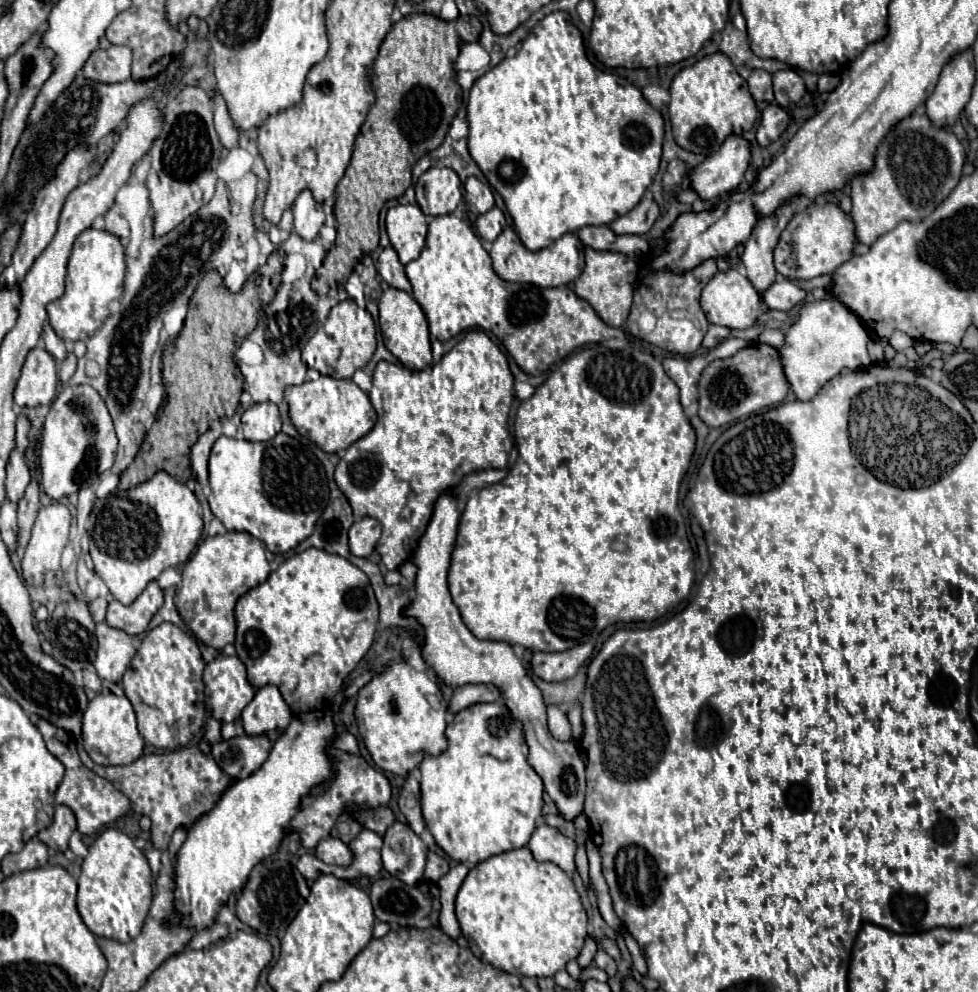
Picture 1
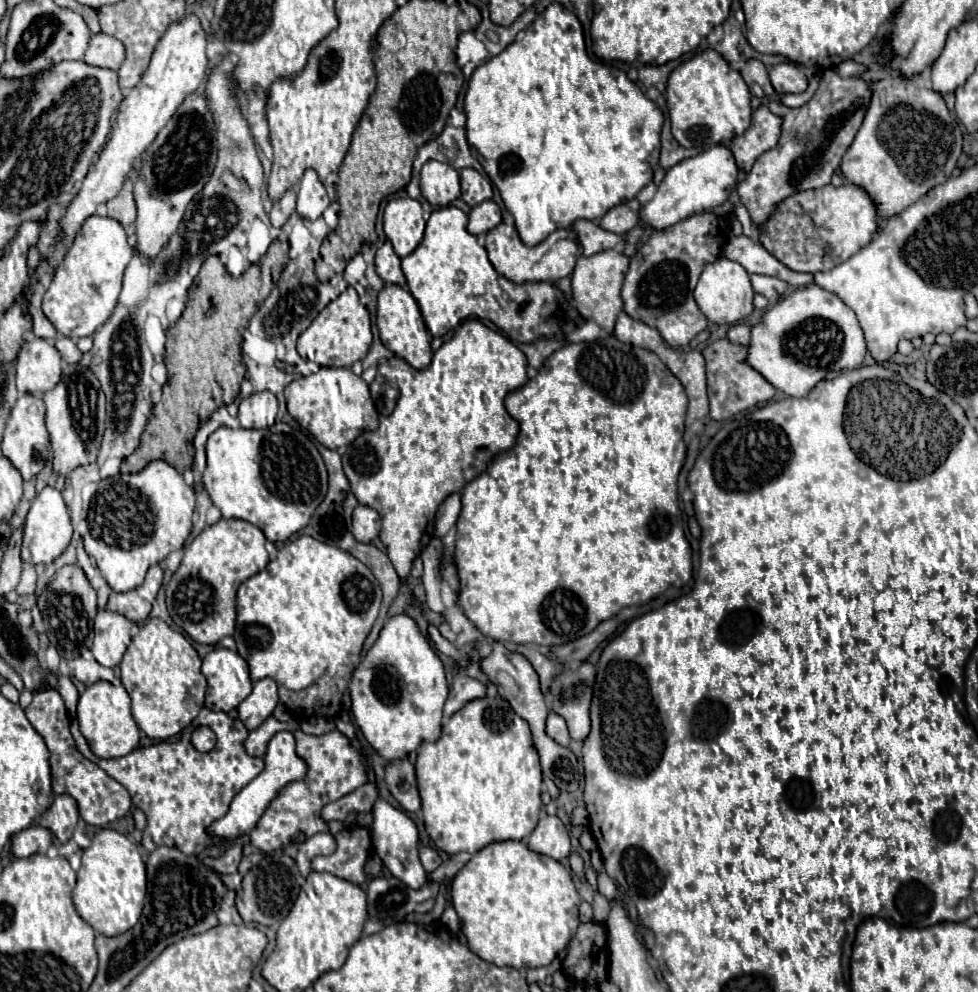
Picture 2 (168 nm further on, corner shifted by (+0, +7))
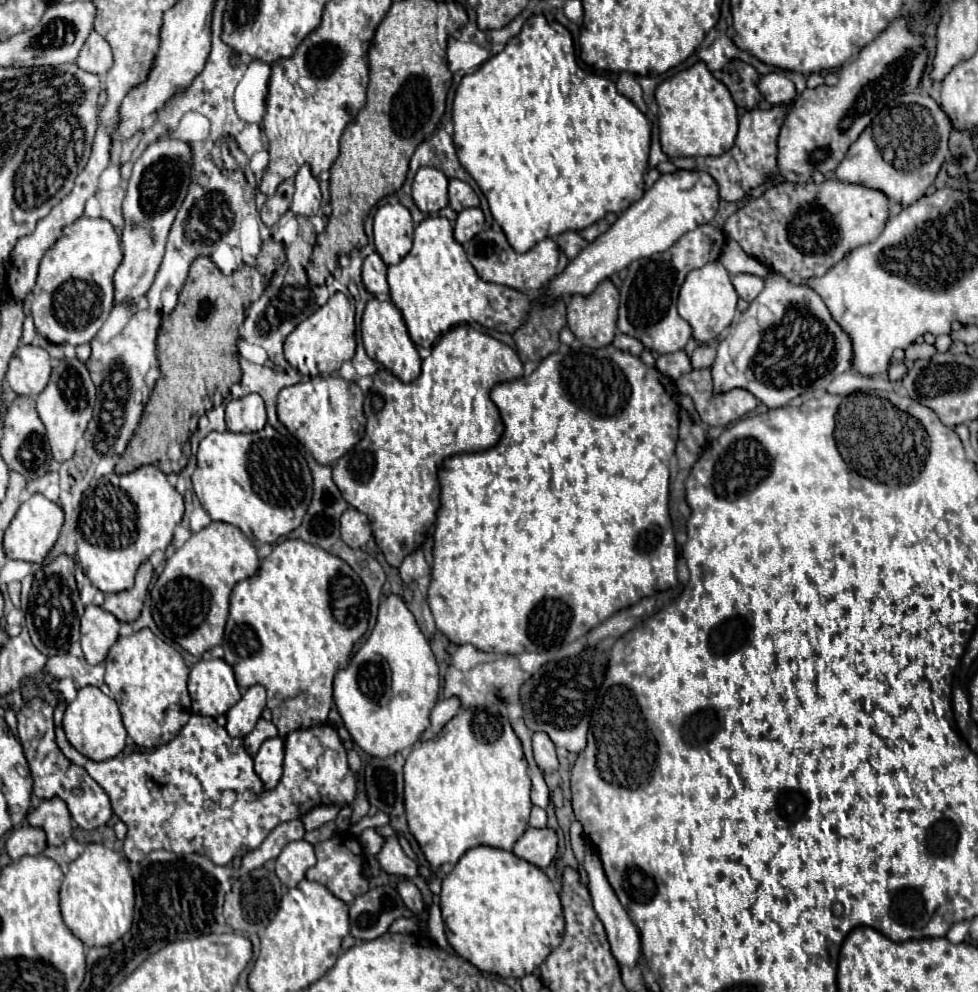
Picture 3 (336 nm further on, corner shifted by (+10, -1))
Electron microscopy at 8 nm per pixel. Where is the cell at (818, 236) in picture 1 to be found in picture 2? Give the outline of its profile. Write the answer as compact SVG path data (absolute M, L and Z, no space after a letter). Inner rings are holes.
M844 182L842 186L826 184L824 188L794 192L792 196L788 196L788 200L782 200L776 206L776 212L772 212L772 216L764 222L764 226L758 228L758 242L790 270L814 274L832 270L836 264L842 264L844 260L854 256L860 248L864 248L872 240L872 234L876 230L878 230L878 208L874 200L864 188Z

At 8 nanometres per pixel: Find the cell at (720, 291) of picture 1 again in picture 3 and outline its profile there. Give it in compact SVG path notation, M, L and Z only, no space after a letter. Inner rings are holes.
M716 260L716 262L708 262L704 268L692 270L686 276L686 282L680 288L678 312L692 326L692 336L698 342L708 342L732 324L732 318L736 314L736 302L738 302L738 294L732 286L730 274Z

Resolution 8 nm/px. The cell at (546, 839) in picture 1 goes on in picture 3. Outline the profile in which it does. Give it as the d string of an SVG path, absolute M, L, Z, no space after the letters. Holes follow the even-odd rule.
M526 828L512 852L544 870L558 854L558 836L552 828Z

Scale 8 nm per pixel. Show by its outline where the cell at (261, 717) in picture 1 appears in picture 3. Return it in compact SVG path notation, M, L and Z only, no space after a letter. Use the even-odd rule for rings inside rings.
M256 684L242 694L242 700L234 704L226 714L226 730L230 736L244 738L256 726L262 710L266 708L266 690Z

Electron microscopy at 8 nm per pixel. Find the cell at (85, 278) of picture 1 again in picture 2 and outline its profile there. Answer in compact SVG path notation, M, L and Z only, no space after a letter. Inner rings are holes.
M88 216L76 240L68 248L62 264L56 266L52 282L42 298L42 310L54 328L68 338L92 336L116 308L122 290L122 276L134 250L126 242L126 232L118 220L108 216Z

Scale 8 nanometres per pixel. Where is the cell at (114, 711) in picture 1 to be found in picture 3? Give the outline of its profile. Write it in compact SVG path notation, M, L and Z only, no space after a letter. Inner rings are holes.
M80 688L74 702L68 704L64 712L64 732L68 742L86 758L94 762L104 762L118 756L126 746L126 730L118 704L114 698L106 696L100 688Z

